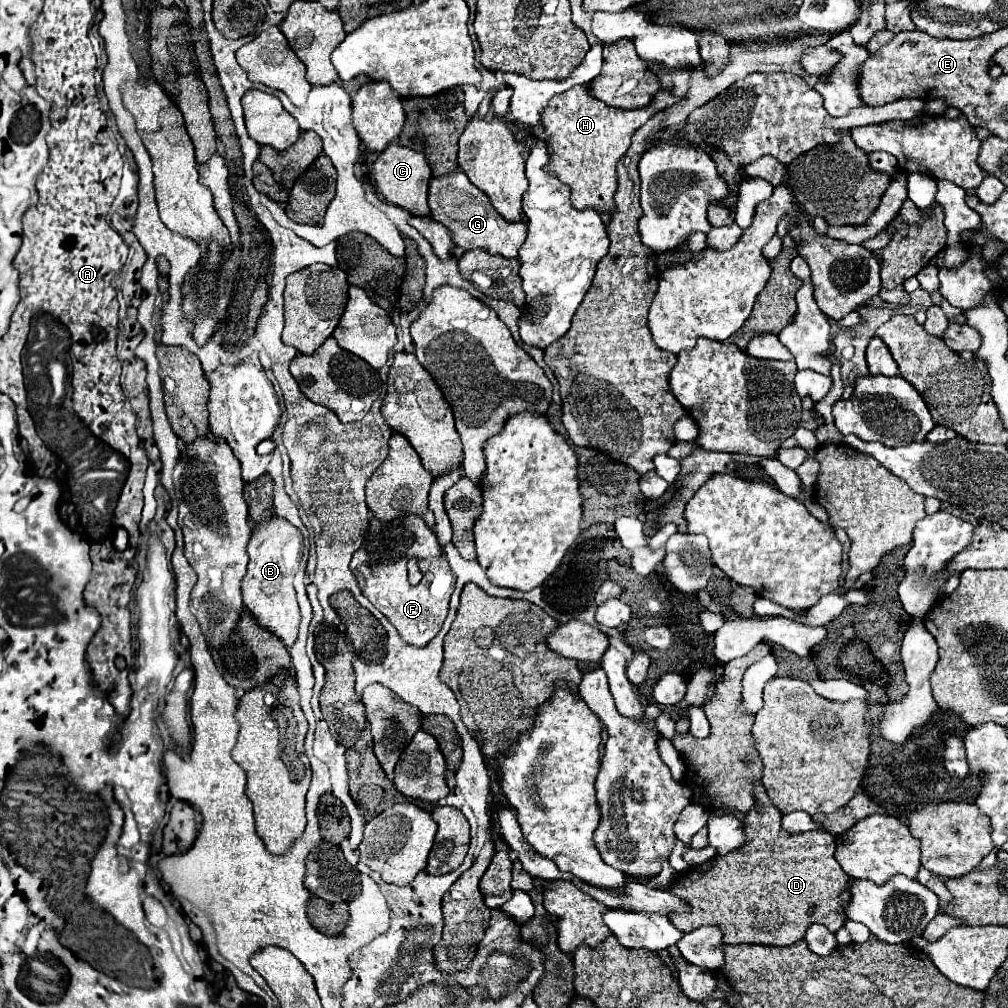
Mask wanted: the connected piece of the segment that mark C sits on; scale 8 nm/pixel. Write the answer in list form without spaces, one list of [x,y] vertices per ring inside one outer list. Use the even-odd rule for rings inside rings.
[[[392,142],[374,162],[372,176],[376,180],[378,192],[392,204],[402,206],[414,216],[430,216],[430,206],[428,206],[428,184],[432,178],[432,170],[428,166],[428,160],[424,154],[414,152],[406,146],[400,146],[398,142]]]

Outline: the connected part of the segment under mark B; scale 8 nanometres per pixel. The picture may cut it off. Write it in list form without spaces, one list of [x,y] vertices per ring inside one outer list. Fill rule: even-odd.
[[[270,516],[264,522],[254,522],[252,536],[248,542],[250,562],[242,582],[242,600],[244,606],[252,612],[252,616],[260,622],[260,626],[282,638],[282,642],[288,648],[296,642],[300,624],[300,610],[292,580],[300,566],[302,550],[304,550],[302,534],[288,520],[280,516]]]

